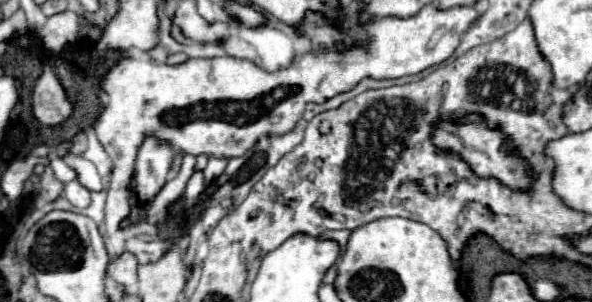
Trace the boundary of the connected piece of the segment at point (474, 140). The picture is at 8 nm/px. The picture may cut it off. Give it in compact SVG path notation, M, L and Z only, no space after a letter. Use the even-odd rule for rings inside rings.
M470 115L458 123L436 125L432 141L442 151L454 149L456 153L462 153L462 159L470 161L470 165L474 165L474 173L480 177L498 177L500 181L506 181L506 185L530 185L530 171L526 165L522 165L522 161L514 161L510 151L502 151L502 133L498 133L498 129L486 129L486 125L482 125L482 117L478 115Z

